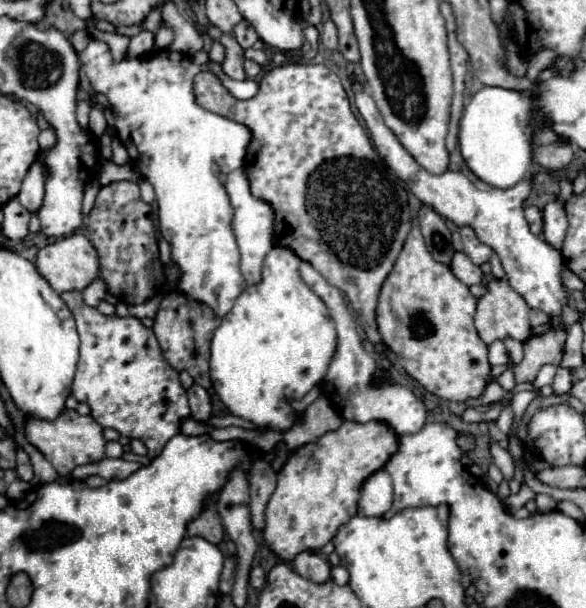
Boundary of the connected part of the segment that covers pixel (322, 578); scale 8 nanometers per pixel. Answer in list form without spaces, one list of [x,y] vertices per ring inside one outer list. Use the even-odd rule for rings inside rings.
[[[299,553],[293,569],[303,575],[303,579],[311,579],[313,583],[327,583],[327,579],[331,579],[331,565],[319,553]]]

